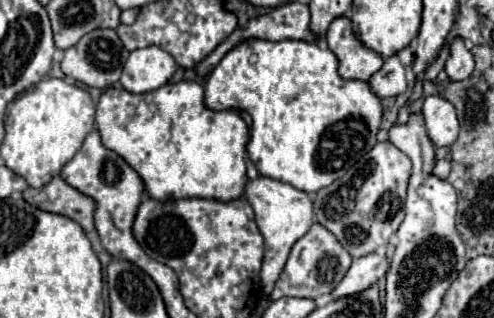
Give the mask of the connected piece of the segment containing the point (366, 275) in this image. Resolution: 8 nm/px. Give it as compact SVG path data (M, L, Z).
M376 252L366 254L362 258L356 258L342 278L342 282L334 288L332 298L344 298L348 294L358 294L360 290L366 290L368 286L376 284L388 270L388 260Z

